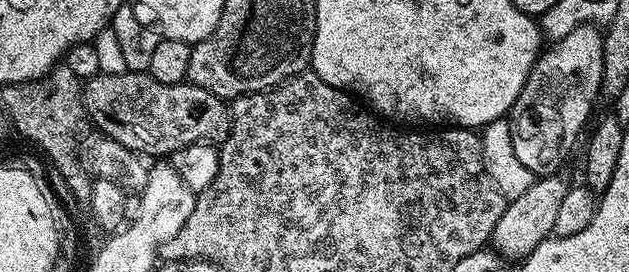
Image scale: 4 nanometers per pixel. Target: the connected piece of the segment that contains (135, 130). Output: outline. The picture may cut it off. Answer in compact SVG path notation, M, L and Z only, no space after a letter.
M98 72L83 82L82 92L87 120L93 121L103 136L122 143L122 147L145 158L164 159L182 147L200 142L222 143L232 129L232 115L225 98L191 83L158 83L158 79L154 79L148 72Z

